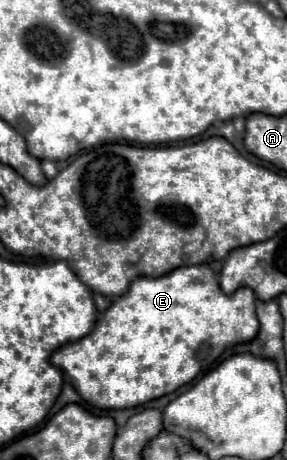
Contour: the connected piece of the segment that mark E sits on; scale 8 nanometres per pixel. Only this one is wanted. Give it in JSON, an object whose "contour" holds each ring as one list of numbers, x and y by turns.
{"contour":[[206,263,176,267,162,277,136,277,86,337,56,349,50,361,70,377,90,405,136,407,196,379,228,345,252,341,260,327,254,305,256,297,250,287,226,295]]}

